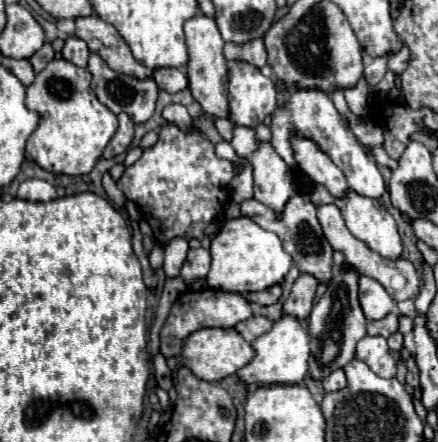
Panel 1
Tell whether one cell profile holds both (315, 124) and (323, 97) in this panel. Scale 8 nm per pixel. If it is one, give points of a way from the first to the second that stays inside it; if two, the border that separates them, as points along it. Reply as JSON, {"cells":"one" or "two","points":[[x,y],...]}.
{"cells":"one","points":[[309,105]]}

